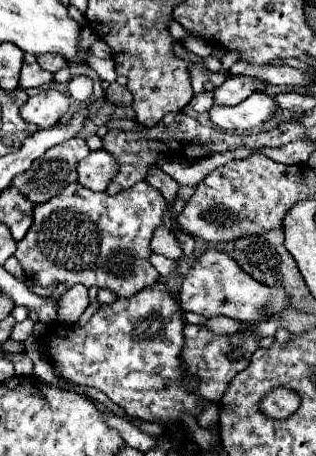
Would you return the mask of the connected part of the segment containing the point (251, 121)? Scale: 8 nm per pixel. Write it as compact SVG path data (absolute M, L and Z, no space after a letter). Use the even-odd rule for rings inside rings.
M253 93L237 107L221 107L213 105L209 109L209 119L215 127L225 131L249 131L253 127L263 125L277 111L277 103L273 97L263 93Z

